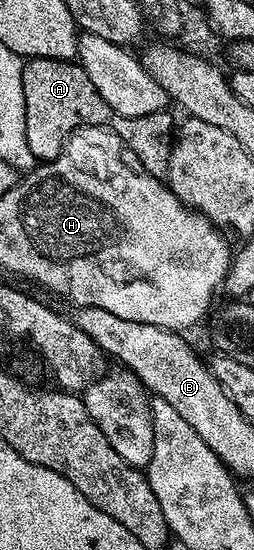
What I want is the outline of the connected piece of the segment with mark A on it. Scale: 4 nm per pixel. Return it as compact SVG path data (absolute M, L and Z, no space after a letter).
M37 56L24 60L22 98L26 98L26 143L30 146L30 154L34 154L37 161L47 162L58 158L65 139L76 128L83 128L85 124L104 126L109 123L108 119L112 119L111 127L124 139L139 167L151 176L167 177L174 139L171 111L155 112L138 118L114 115L110 106L102 102L102 94L94 90L94 82L86 78L86 70L81 64L72 60Z

